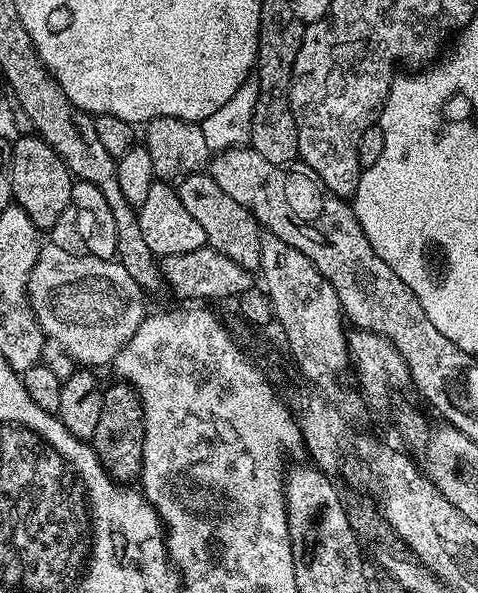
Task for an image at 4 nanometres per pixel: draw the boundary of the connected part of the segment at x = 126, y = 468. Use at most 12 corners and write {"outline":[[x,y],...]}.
{"outline":[[132,386],[105,389],[93,450],[118,483],[138,480],[145,416]]}

